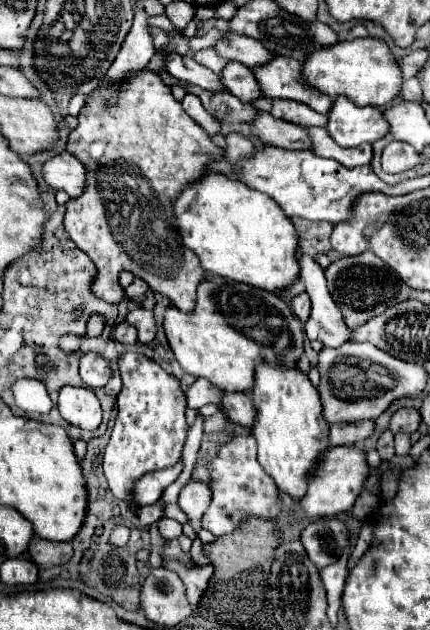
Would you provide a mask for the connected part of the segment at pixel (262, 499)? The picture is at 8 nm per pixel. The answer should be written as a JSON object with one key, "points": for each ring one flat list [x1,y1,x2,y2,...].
{"points":[[235,434,209,462,211,468,211,488,213,500,205,510,201,524,205,530,213,532,215,536,231,534,235,528,243,524,243,518,277,518,281,512,281,500,275,482,257,462,255,438]]}

